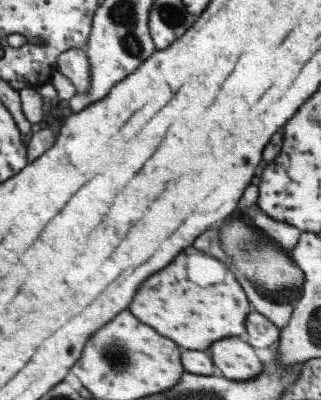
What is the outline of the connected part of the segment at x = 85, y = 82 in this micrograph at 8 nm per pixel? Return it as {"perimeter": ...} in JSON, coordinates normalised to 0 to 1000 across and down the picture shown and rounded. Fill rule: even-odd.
{"perimeter":[[[215,120],[187,143],[181,175],[227,208],[240,238],[283,228],[283,163],[262,120]]]}

